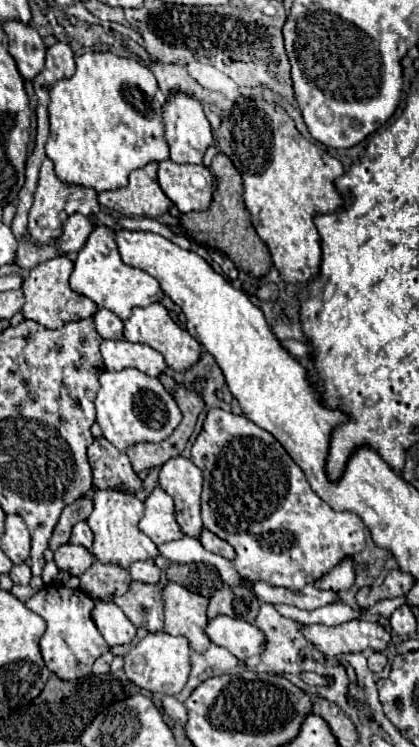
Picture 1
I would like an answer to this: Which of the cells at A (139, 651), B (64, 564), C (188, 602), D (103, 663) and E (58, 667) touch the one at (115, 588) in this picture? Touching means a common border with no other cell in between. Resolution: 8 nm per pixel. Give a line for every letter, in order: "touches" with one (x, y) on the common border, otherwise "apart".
A: apart
B: touches (87, 568)
C: apart
D: apart
E: touches (86, 593)

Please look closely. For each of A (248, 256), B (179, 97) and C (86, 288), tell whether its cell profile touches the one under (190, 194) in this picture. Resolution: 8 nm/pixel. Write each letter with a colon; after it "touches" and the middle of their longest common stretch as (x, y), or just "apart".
A: touches (211, 198)
B: touches (184, 163)
C: apart

